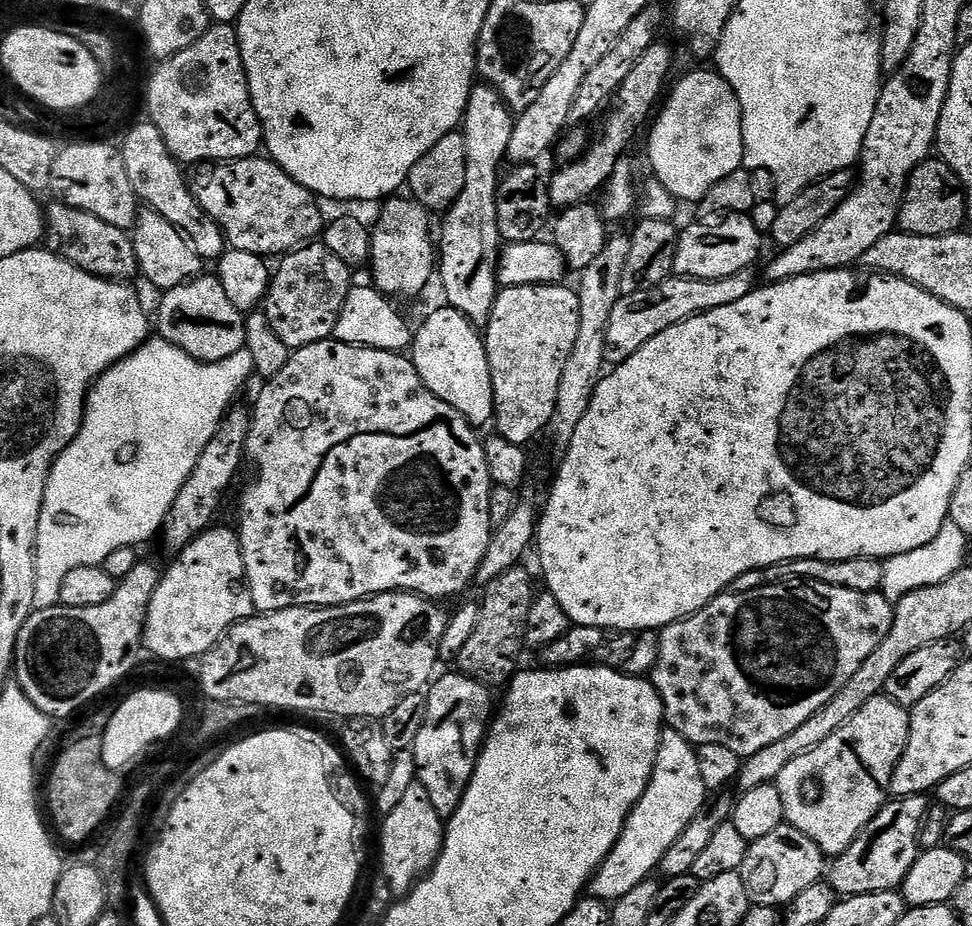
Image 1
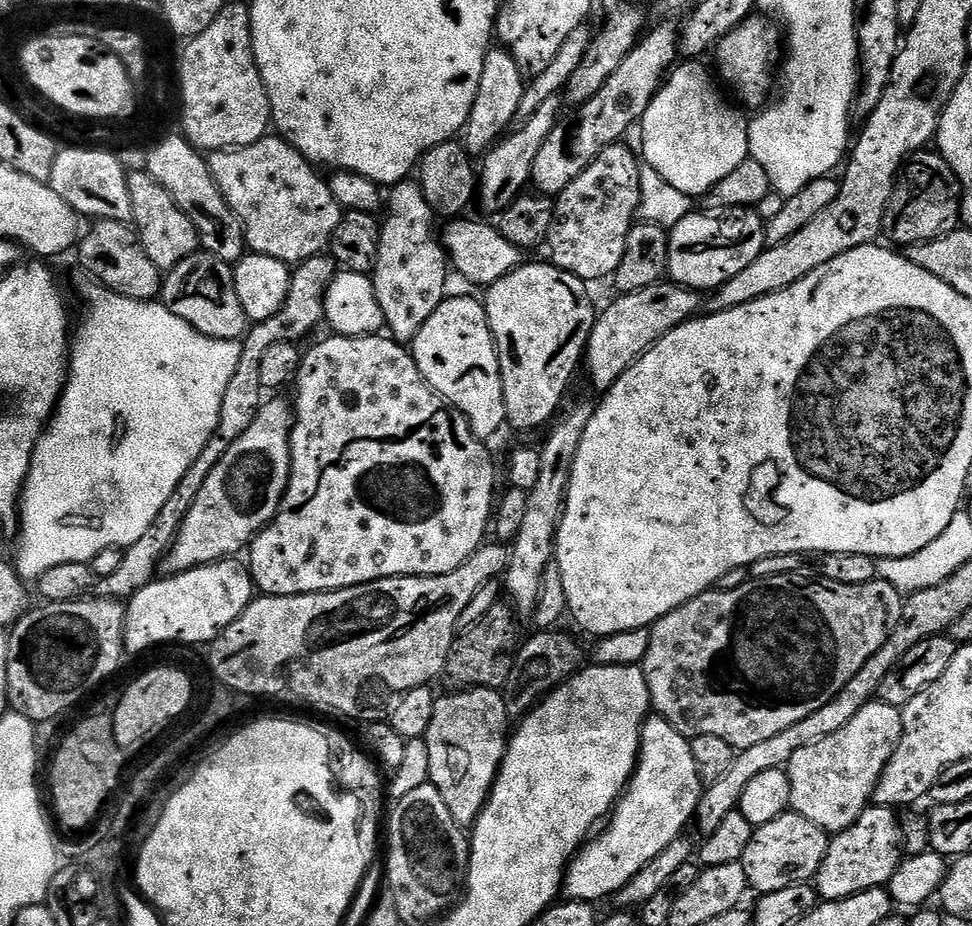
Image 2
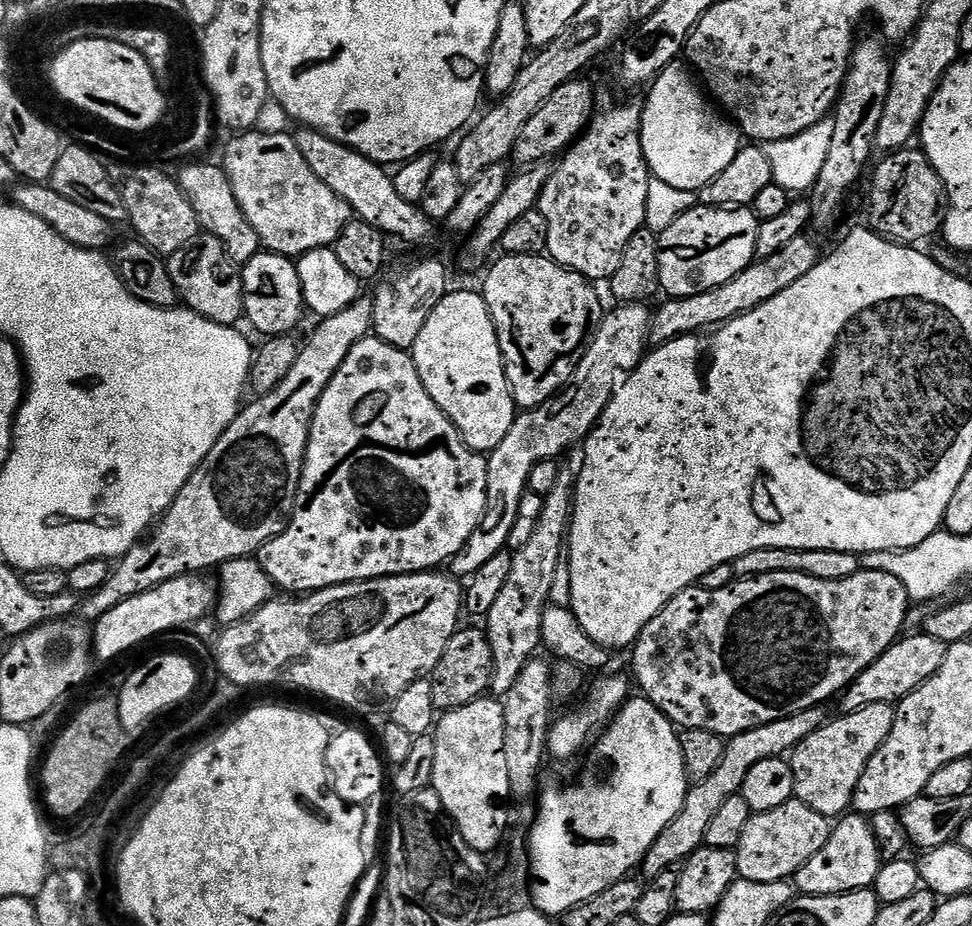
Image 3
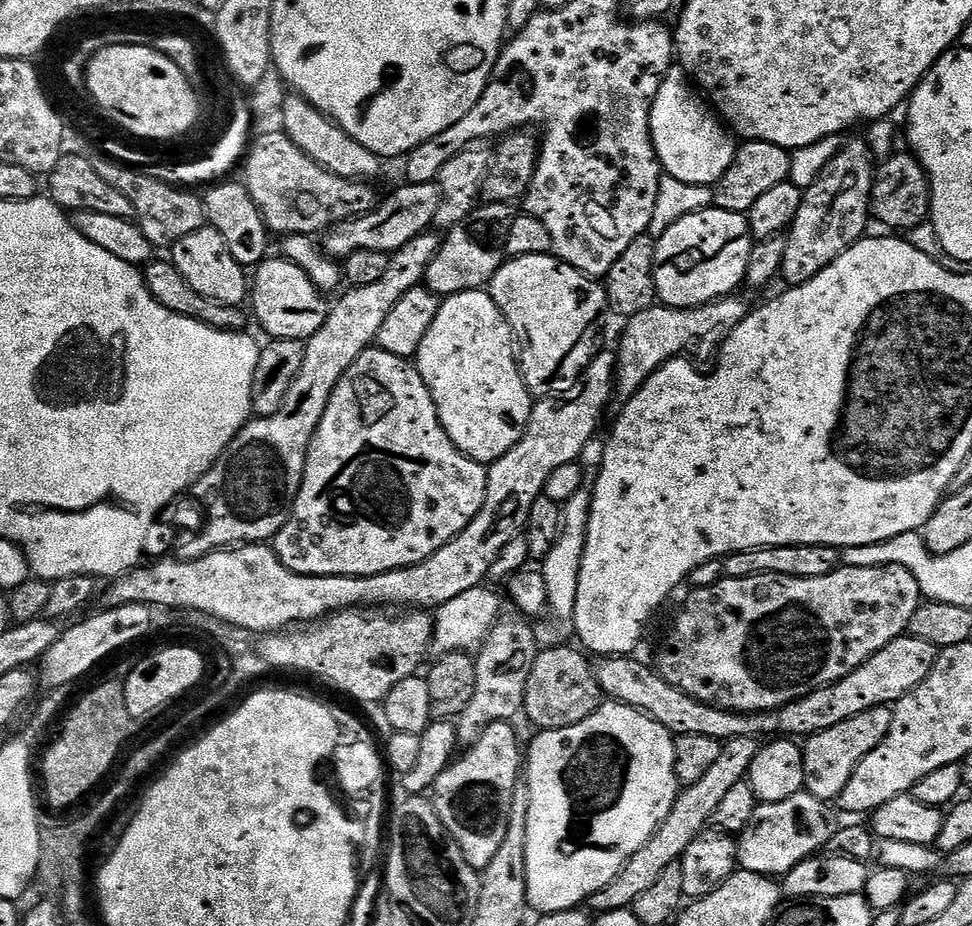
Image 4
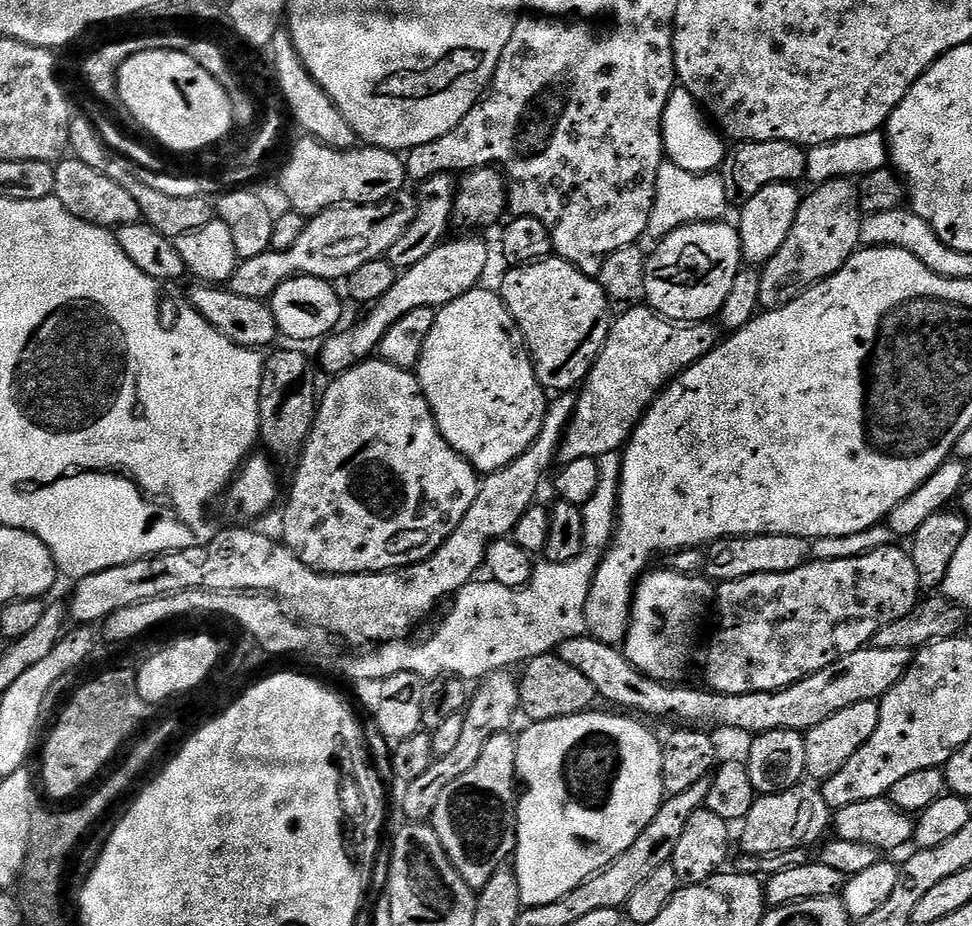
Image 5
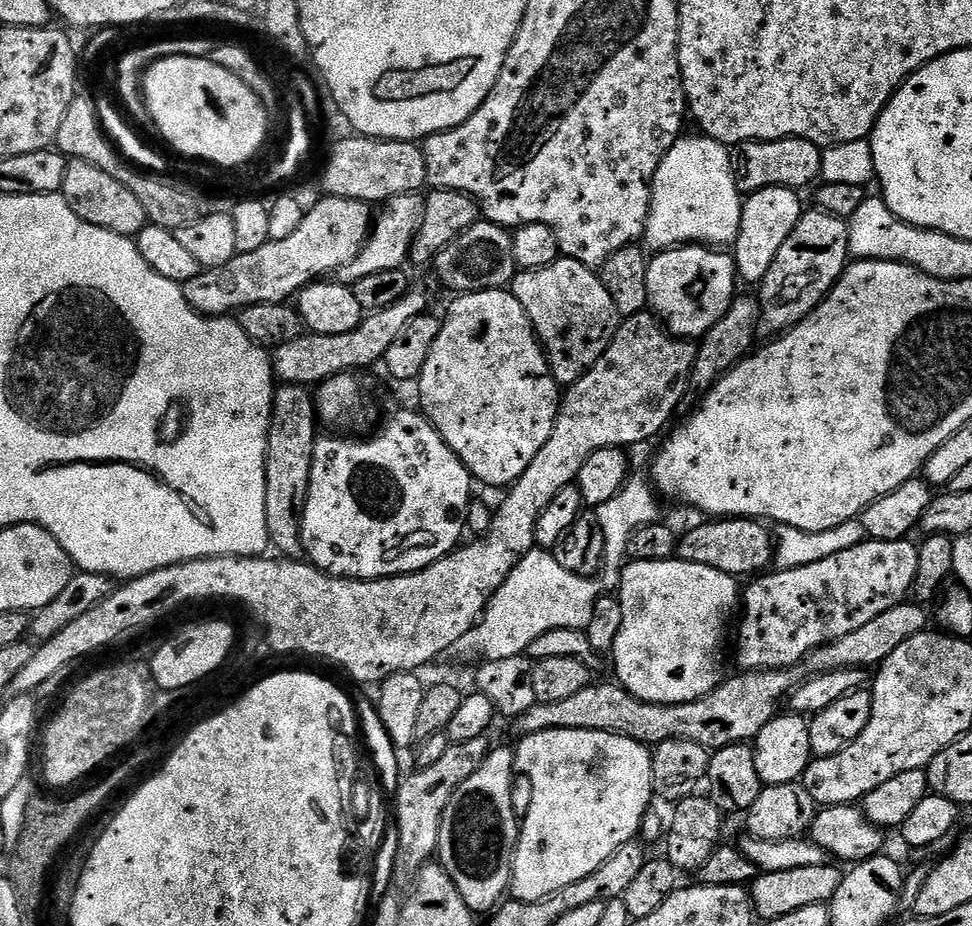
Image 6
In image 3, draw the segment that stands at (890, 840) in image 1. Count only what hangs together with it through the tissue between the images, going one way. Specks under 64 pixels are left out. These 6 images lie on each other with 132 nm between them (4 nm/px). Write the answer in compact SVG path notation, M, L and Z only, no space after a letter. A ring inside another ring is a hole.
M848 814L833 827L826 846L822 846L822 850L818 850L810 862L797 870L794 888L805 896L837 896L843 892L872 888L880 873L881 863L880 843L876 841L869 817Z

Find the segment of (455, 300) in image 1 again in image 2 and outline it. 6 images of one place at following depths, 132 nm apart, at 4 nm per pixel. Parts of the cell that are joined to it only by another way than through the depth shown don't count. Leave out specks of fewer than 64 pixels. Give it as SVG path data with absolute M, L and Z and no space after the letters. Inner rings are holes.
M489 47L482 66L482 82L478 86L478 94L474 94L474 106L462 133L462 143L469 156L480 158L491 152L501 137L517 123L516 115L518 106L522 106L525 87L526 78L507 48Z

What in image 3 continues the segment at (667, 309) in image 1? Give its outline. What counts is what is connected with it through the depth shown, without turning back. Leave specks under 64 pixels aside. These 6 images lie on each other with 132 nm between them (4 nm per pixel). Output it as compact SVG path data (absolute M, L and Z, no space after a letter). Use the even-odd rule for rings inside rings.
M647 303L620 304L613 312L611 309L601 322L600 329L592 339L592 345L586 350L582 362L578 362L576 373L572 375L568 387L551 400L539 404L537 408L521 411L517 415L514 426L510 428L510 434L502 438L502 446L498 446L488 456L488 512L482 518L478 530L470 534L470 542L466 542L466 546L462 546L460 553L450 562L451 575L457 578L471 578L478 570L482 570L482 566L486 566L486 562L490 562L490 558L494 558L494 554L508 548L510 530L514 530L514 522L518 522L518 510L522 506L524 493L529 491L528 479L534 466L538 466L538 462L543 460L556 460L567 448L574 447L576 443L577 447L587 440L596 423L600 421L606 406L611 402L613 394L616 393L622 374L634 371L644 359L650 344L654 317L653 309L648 307Z

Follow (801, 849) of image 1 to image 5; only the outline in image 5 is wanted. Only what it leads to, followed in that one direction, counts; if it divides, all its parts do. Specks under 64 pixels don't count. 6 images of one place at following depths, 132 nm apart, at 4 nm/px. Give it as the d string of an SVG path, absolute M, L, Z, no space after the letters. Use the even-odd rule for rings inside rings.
M801 782L778 794L757 795L754 806L750 806L750 814L746 814L742 822L741 828L744 829L738 832L738 844L745 848L743 851L747 855L778 854L795 848L811 849L825 839L824 831L830 828L830 809L823 791L811 786L816 787Z

